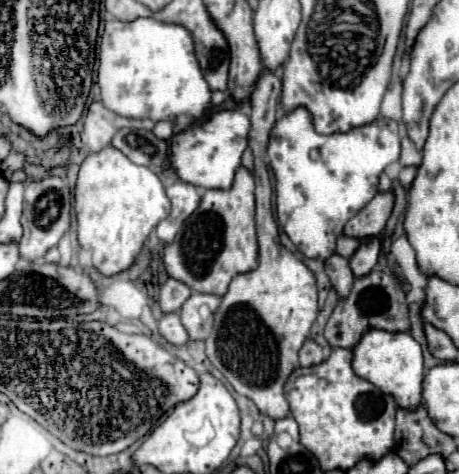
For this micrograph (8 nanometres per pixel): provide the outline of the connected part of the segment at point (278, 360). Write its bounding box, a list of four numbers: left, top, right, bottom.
[206,68,318,420]

